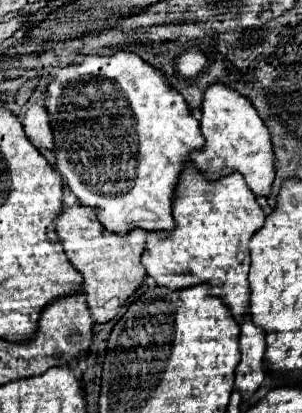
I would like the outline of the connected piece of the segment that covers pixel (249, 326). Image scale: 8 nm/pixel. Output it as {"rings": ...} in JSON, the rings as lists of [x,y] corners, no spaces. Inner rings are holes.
{"rings":[[[246,313],[240,321],[240,351],[242,359],[236,367],[236,389],[240,393],[252,393],[264,381],[264,343],[266,331],[254,325],[252,317]]]}

